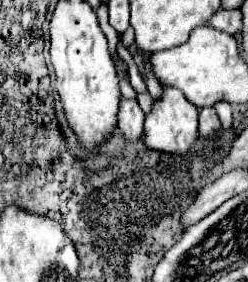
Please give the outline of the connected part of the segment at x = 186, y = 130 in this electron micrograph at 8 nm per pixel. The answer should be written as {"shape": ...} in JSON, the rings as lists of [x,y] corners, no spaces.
{"shape":[[[164,89],[162,99],[154,103],[152,113],[146,115],[144,135],[144,145],[148,149],[168,153],[172,157],[190,155],[198,141],[198,109],[178,89]]]}

